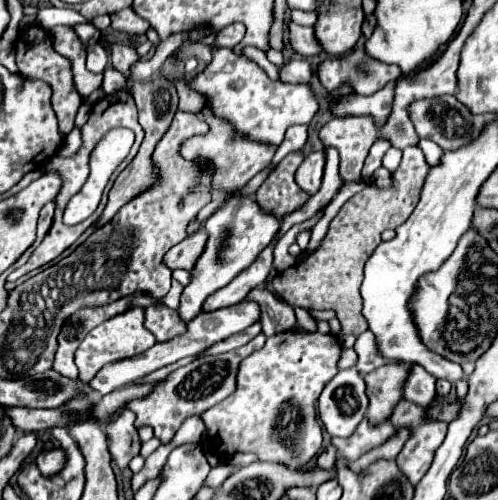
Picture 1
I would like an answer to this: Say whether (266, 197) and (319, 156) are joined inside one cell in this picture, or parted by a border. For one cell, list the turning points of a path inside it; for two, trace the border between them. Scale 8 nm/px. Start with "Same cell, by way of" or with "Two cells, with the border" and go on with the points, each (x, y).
Two cells, with the border (305, 154), (303, 163), (296, 171), (296, 181), (310, 195)

